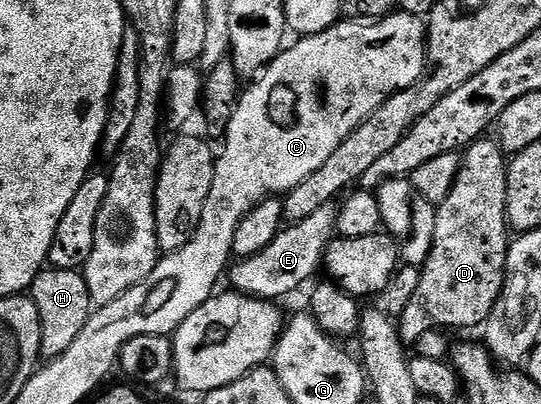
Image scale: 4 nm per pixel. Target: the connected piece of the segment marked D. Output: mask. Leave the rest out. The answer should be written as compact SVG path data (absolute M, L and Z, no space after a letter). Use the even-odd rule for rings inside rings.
M478 138L465 148L464 154L460 159L458 176L454 182L454 187L448 193L446 200L443 203L437 204L436 237L433 241L432 253L428 257L428 261L422 264L420 268L420 274L422 276L419 277L418 283L408 303L405 305L401 317L398 317L398 333L405 346L415 346L420 337L429 331L451 329L450 327L474 327L477 323L478 326L485 324L486 318L492 313L492 309L502 292L504 277L506 276L506 249L508 246L508 238L506 239L506 231L508 232L508 220L506 218L506 168L508 166L508 159L501 146L493 138L490 138L491 140L488 138Z

